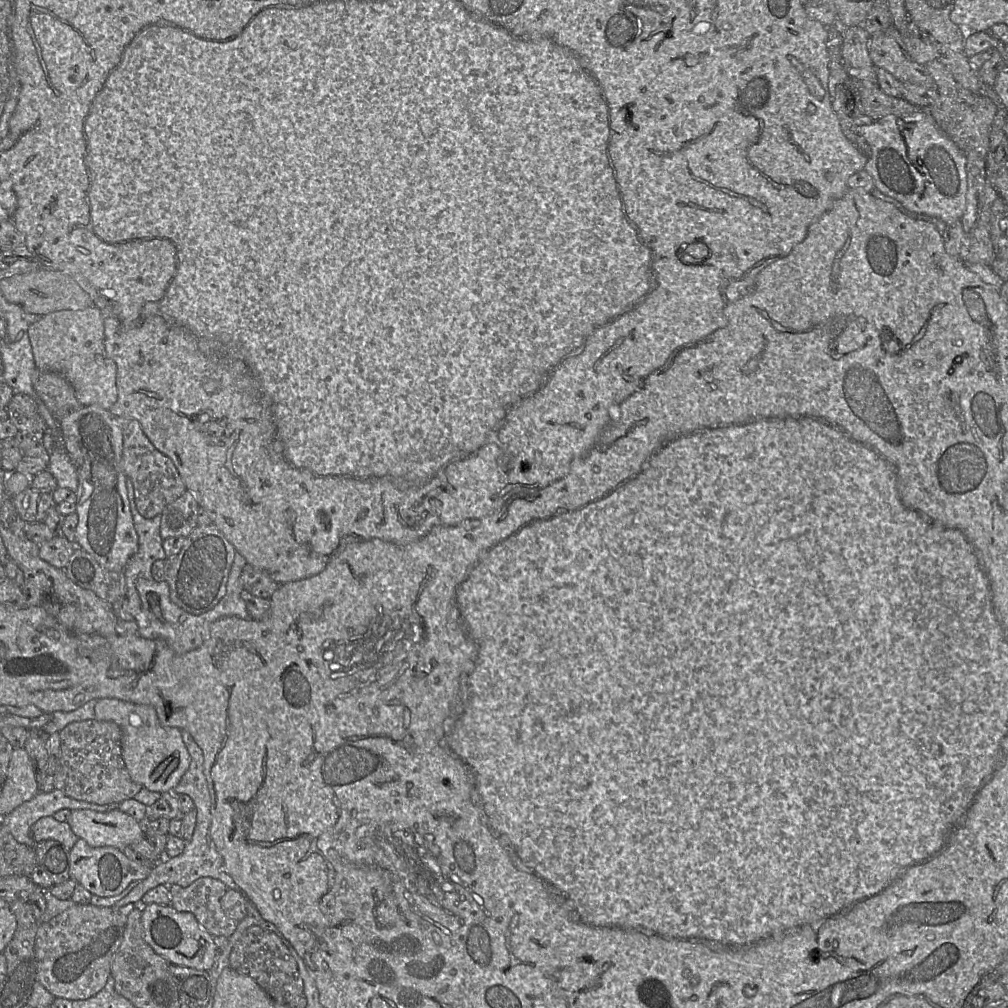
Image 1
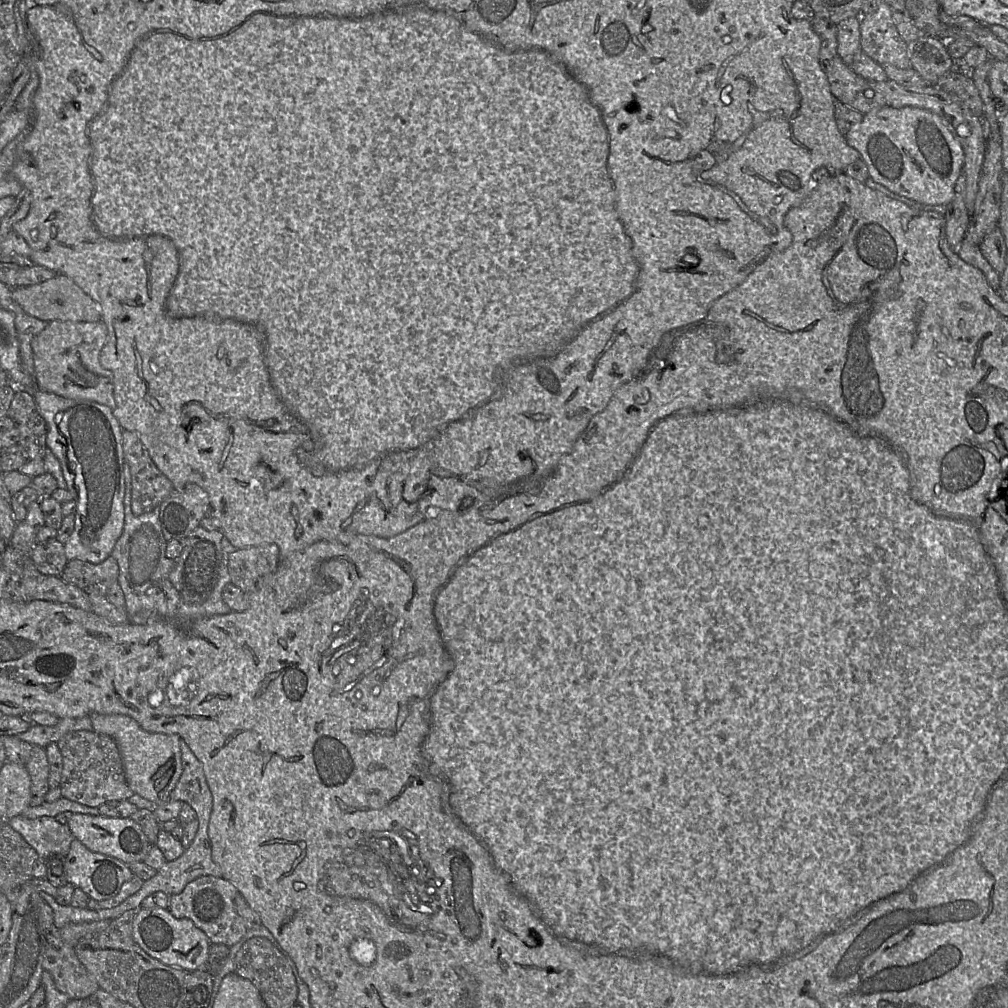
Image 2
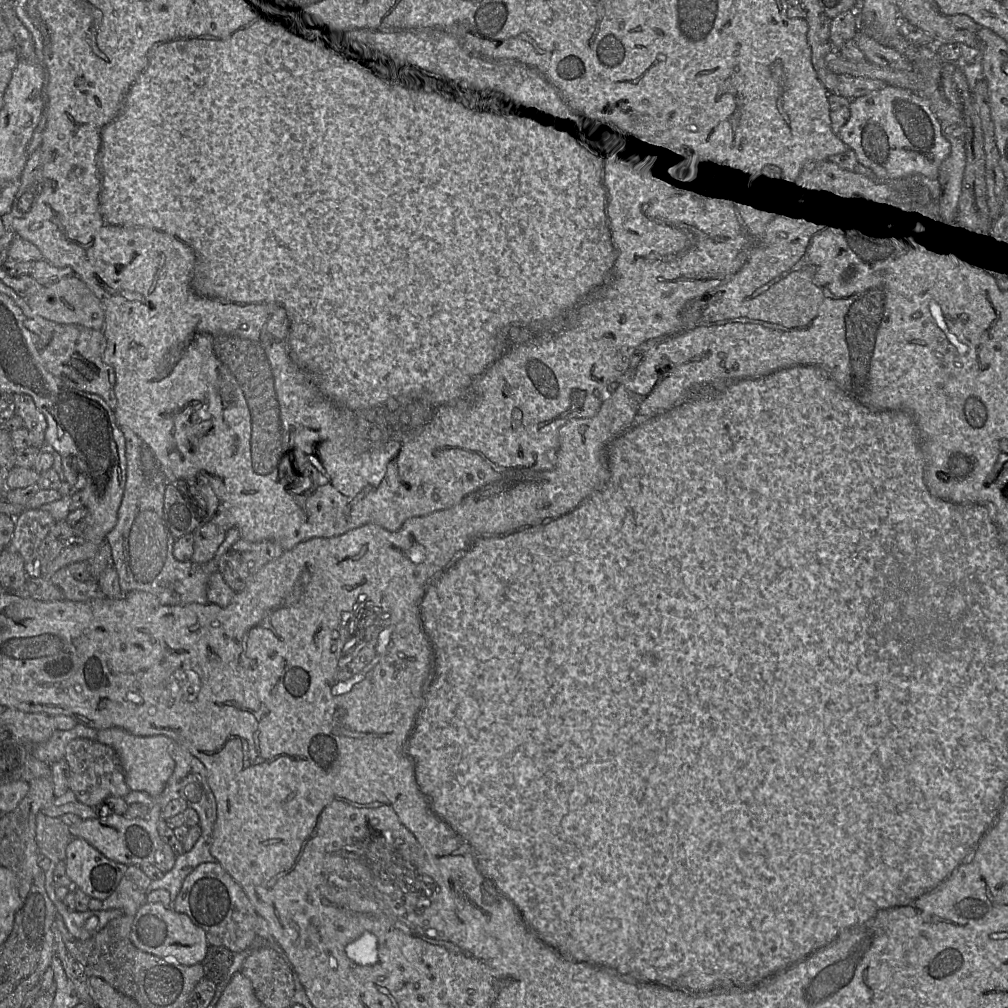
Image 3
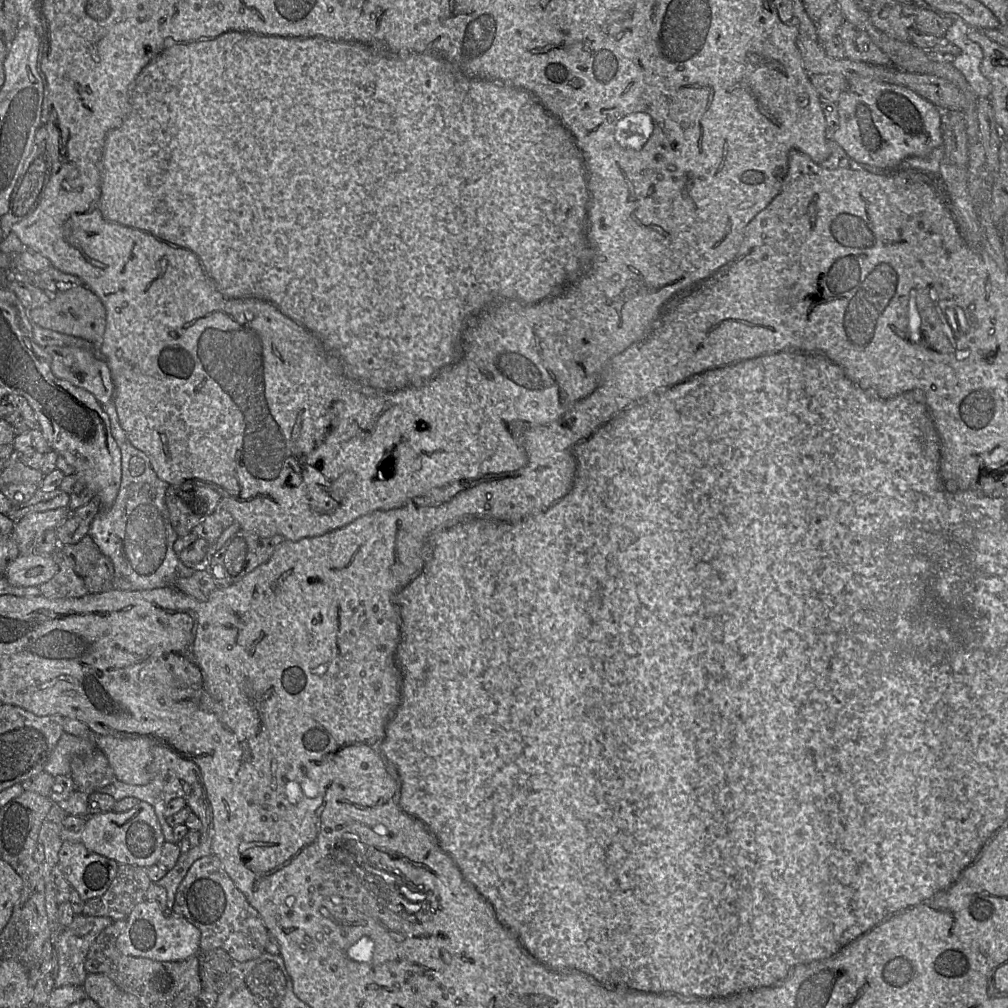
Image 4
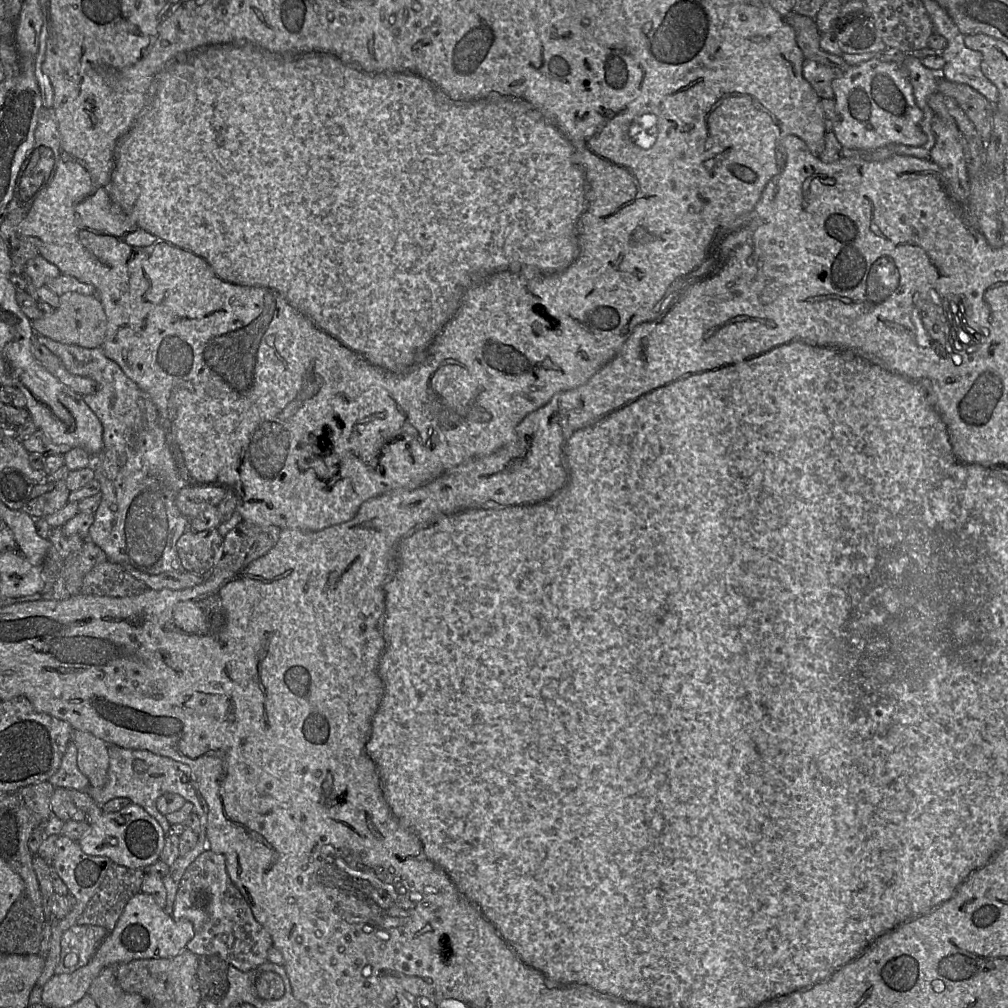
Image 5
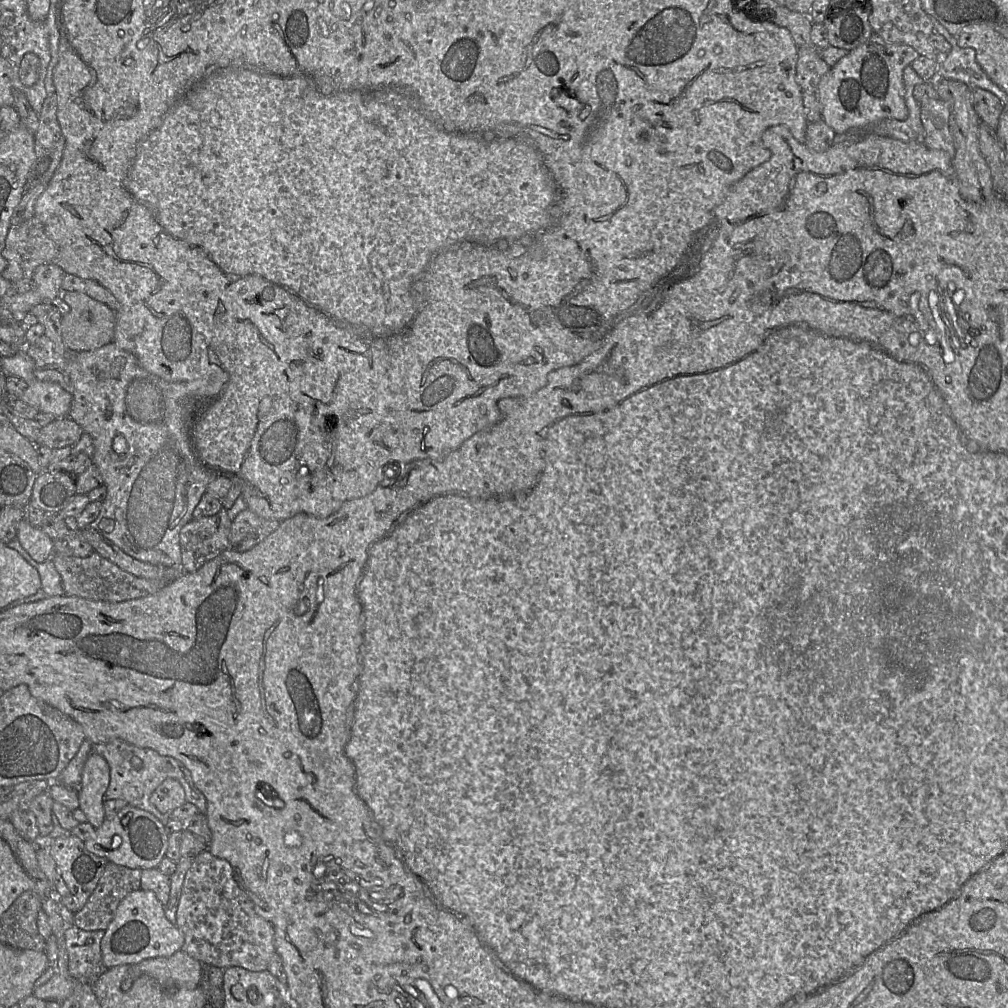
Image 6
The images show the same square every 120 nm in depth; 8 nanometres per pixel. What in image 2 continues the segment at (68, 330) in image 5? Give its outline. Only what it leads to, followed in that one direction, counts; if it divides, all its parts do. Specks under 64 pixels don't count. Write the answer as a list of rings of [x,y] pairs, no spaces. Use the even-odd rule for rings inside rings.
[[[57,274],[53,278],[39,284],[19,286],[11,289],[13,300],[27,314],[43,321],[96,322],[101,320],[101,312],[97,303],[71,278],[64,274]]]

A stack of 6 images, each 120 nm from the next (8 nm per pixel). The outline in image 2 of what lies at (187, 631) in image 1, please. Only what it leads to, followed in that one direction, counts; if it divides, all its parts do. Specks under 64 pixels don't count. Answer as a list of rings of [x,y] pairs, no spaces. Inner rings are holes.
[[[124,461],[124,472],[124,527],[111,556],[117,560],[119,566],[118,583],[125,596],[128,619],[138,624],[146,623],[156,617],[185,622],[230,613],[232,610],[223,601],[224,587],[230,583],[226,564],[222,565],[216,586],[206,601],[196,603],[183,600],[169,580],[169,575],[175,567],[175,561],[166,556],[167,541],[162,531],[160,507],[142,515],[135,515],[132,512],[131,472],[126,461]]]

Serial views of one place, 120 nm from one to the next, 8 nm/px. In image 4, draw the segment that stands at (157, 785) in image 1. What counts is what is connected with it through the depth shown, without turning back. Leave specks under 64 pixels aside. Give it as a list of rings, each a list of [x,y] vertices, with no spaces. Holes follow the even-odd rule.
[[[100,735],[95,737],[95,744],[106,755],[118,780],[132,785],[145,785],[150,781],[151,739]]]

